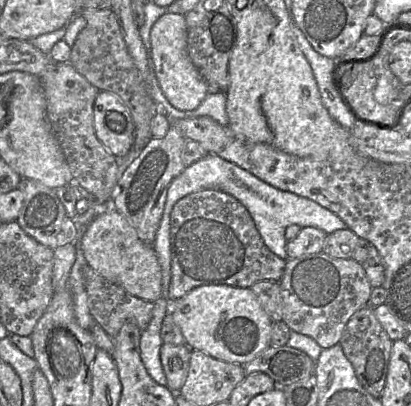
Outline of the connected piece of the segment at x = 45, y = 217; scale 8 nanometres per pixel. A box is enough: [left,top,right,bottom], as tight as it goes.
[17,178,78,250]

